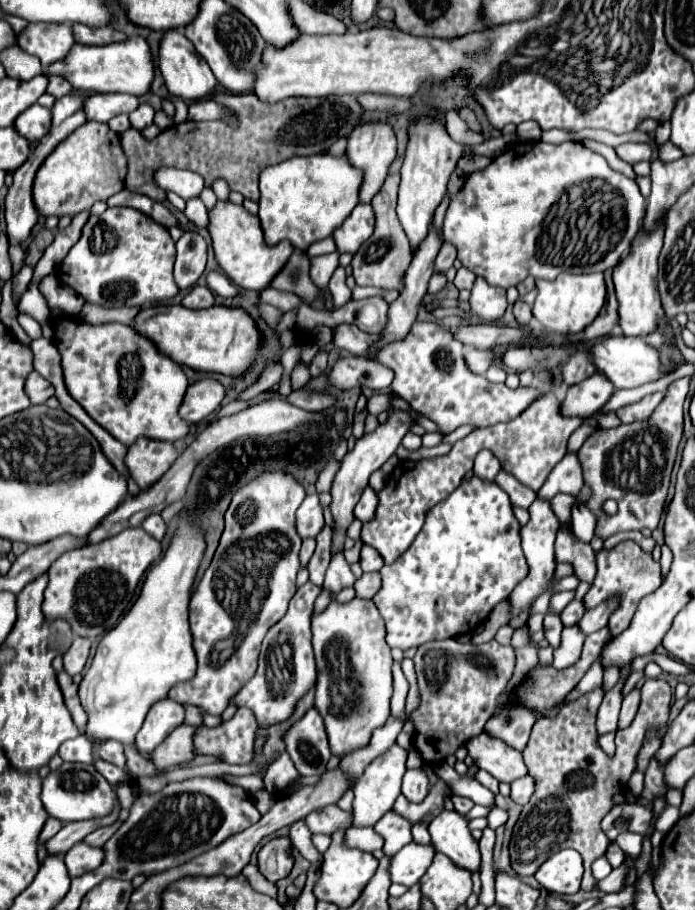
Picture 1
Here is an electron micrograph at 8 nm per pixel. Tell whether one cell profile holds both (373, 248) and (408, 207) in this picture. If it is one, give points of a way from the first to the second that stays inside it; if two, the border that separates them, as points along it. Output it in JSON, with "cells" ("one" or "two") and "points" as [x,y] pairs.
{"cells":"two","points":[[400,172],[396,213],[409,239],[410,249],[413,254]]}

